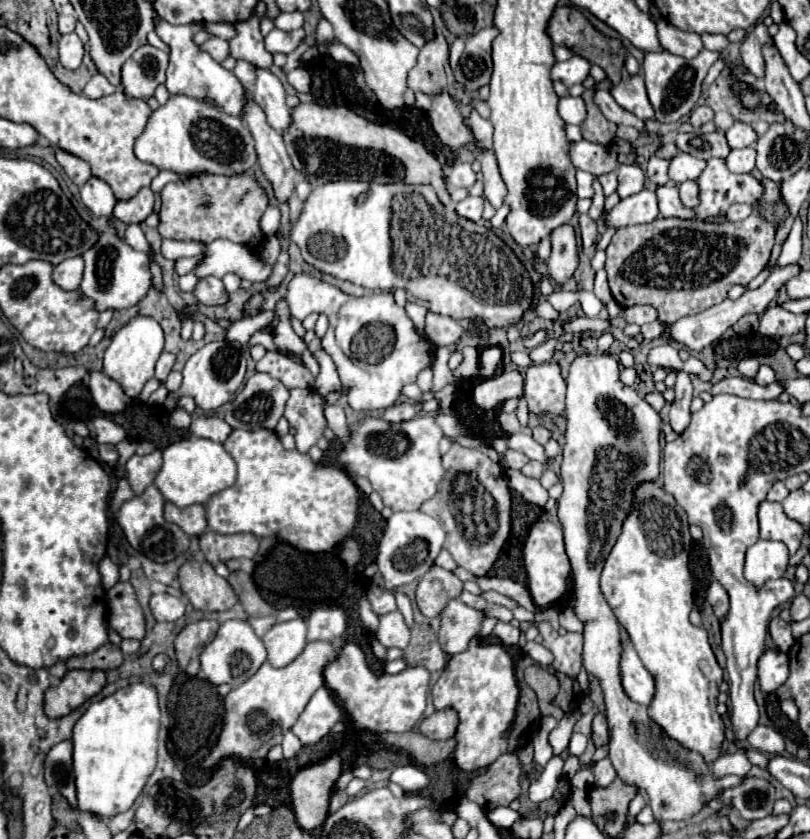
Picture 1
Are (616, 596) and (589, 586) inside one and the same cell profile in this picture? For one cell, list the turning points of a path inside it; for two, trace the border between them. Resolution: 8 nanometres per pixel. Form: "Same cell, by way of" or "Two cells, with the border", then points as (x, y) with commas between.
Two cells, with the border (625, 636), (615, 613), (612, 611), (607, 600), (604, 599), (600, 587), (600, 577), (605, 560), (607, 560), (607, 556), (611, 553), (618, 539)

